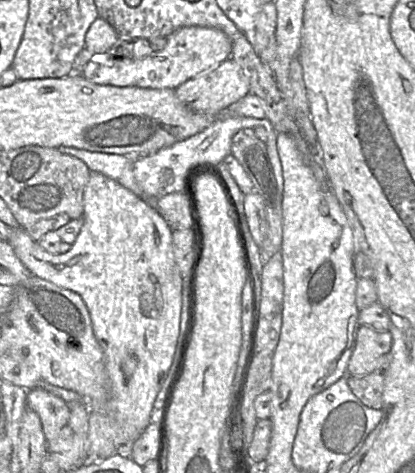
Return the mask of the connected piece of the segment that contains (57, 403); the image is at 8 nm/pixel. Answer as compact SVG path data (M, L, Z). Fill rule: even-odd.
M42 387L28 390L26 406L39 415L47 441L56 438L61 429L68 425L70 419L68 404Z

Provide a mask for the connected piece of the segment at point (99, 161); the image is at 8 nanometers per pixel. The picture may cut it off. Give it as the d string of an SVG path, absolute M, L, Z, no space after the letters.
M59 146L57 149L63 154L78 158L86 164L90 172L98 172L118 182L142 198L149 206L155 210L158 209L158 199L147 196L135 180L133 173L134 158L126 155L92 152L67 146Z

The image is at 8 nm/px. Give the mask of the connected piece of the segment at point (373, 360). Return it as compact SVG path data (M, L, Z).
M359 326L347 372L356 377L372 373L379 365L380 358L390 352L392 342L390 331L377 331L368 326Z

